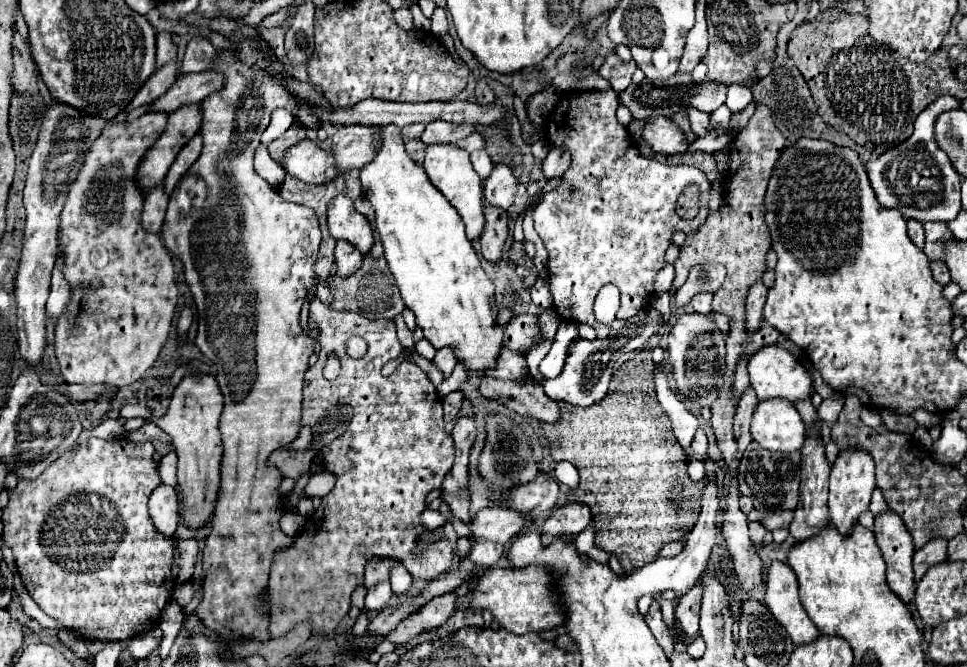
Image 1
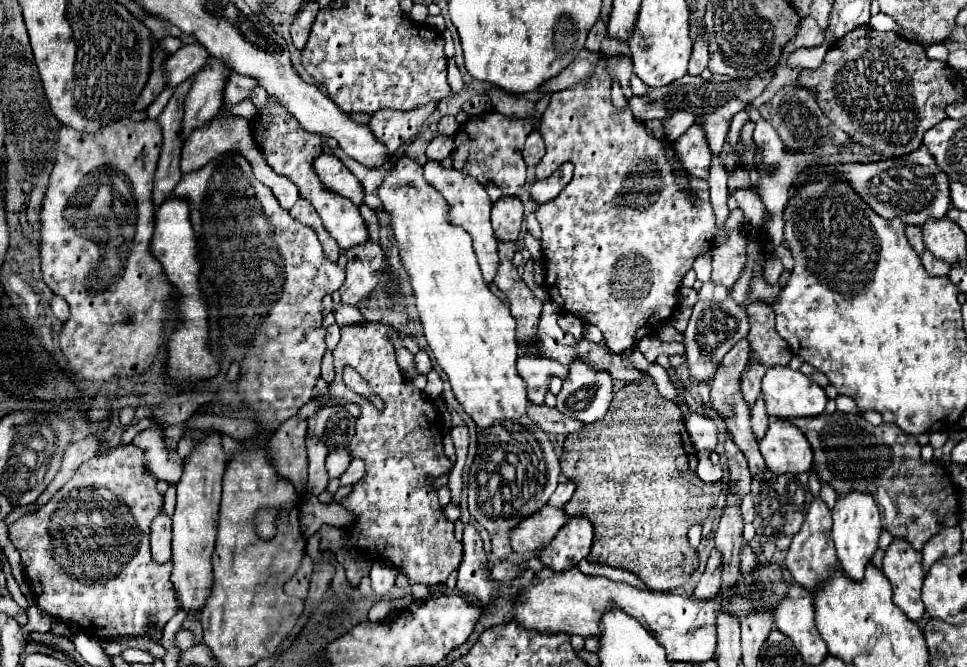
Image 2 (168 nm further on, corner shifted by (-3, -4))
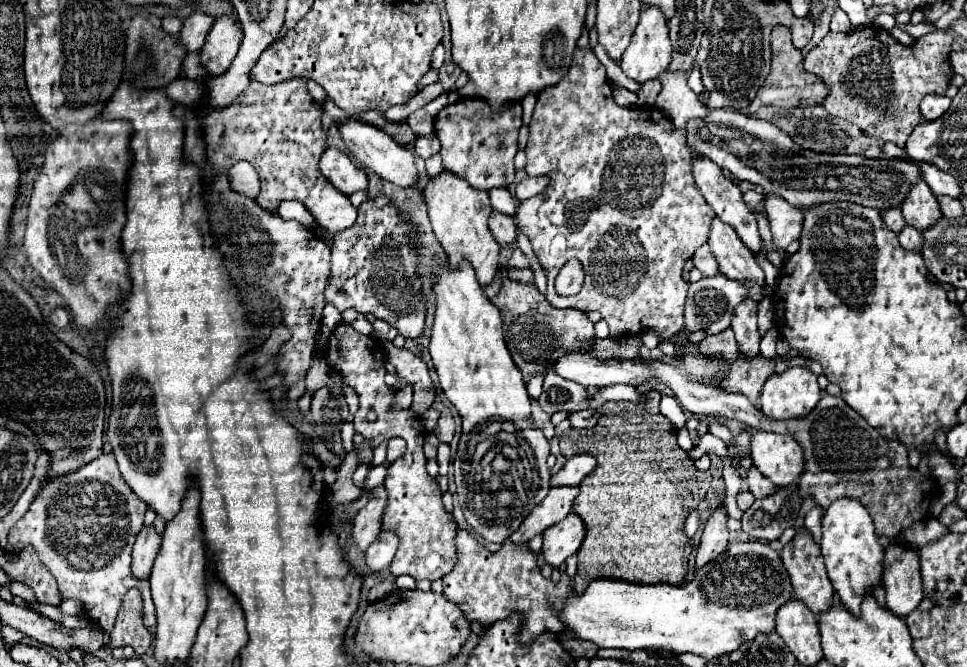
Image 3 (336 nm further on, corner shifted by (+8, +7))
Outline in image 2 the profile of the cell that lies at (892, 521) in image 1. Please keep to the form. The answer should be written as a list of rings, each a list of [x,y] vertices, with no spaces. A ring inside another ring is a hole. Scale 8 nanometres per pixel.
[[[898,538],[884,552],[882,572],[892,584],[894,604],[912,622],[918,622],[924,616],[924,604],[920,600],[922,582],[924,582],[922,554],[912,550],[908,542]]]

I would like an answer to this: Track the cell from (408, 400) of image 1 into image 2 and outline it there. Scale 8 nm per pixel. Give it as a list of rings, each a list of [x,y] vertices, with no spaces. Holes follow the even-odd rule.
[[[372,322],[364,326],[342,326],[342,338],[332,352],[336,380],[330,384],[330,396],[320,398],[320,406],[330,406],[342,400],[354,402],[362,408],[362,416],[356,422],[354,442],[348,448],[354,458],[366,462],[368,474],[354,486],[354,492],[344,498],[344,506],[356,516],[356,522],[348,528],[352,534],[350,542],[358,552],[364,552],[370,558],[392,562],[408,576],[410,584],[420,582],[426,586],[438,586],[460,566],[462,542],[454,538],[454,524],[444,516],[438,492],[428,478],[436,480],[444,472],[450,472],[452,464],[444,456],[442,426],[436,426],[438,412],[434,404],[402,376],[394,346],[386,336],[388,330],[392,328]],[[344,366],[352,366],[386,402],[382,412],[344,384]]]

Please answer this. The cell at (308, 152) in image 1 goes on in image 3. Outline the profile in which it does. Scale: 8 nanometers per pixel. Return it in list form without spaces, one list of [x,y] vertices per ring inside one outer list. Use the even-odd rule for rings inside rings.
[[[327,147],[319,159],[319,169],[345,195],[367,189],[365,169],[355,167],[351,159],[345,153],[341,153],[339,149]]]

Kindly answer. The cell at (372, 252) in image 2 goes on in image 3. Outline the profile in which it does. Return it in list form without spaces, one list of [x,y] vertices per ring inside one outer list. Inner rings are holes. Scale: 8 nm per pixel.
[[[377,197],[365,201],[359,207],[357,221],[349,229],[339,231],[333,237],[331,277],[325,289],[325,301],[335,305],[339,311],[353,307],[359,313],[373,313],[377,319],[383,319],[391,327],[395,327],[403,337],[419,337],[425,321],[425,297],[421,295],[421,281],[417,279],[415,255],[411,251],[411,239],[409,239],[411,233],[413,231],[407,229],[405,221],[397,215],[395,207],[391,207],[389,199]]]

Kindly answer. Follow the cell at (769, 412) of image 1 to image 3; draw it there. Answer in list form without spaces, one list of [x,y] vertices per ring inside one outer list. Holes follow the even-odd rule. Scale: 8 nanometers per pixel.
[[[757,431],[751,439],[751,459],[777,487],[799,481],[803,471],[801,445],[791,435]]]

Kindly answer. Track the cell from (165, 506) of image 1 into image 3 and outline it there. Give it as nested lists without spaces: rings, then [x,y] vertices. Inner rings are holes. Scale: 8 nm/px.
[[[153,525],[143,527],[141,533],[137,535],[135,547],[133,547],[133,563],[131,563],[131,571],[135,577],[139,579],[147,579],[153,567],[153,561],[159,553],[159,545],[161,545],[161,535],[155,531]]]

